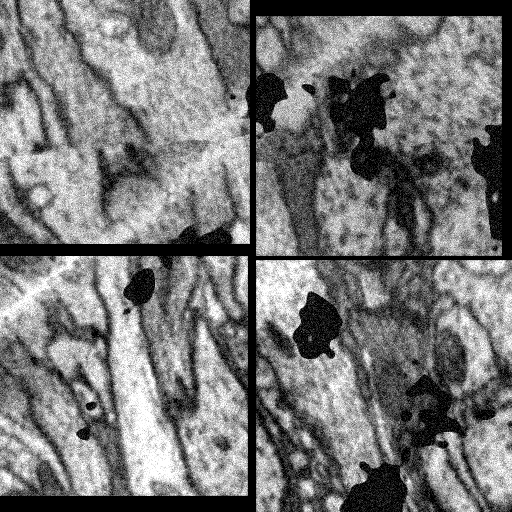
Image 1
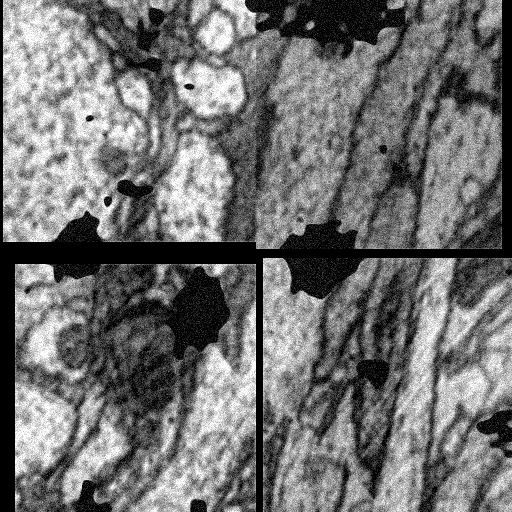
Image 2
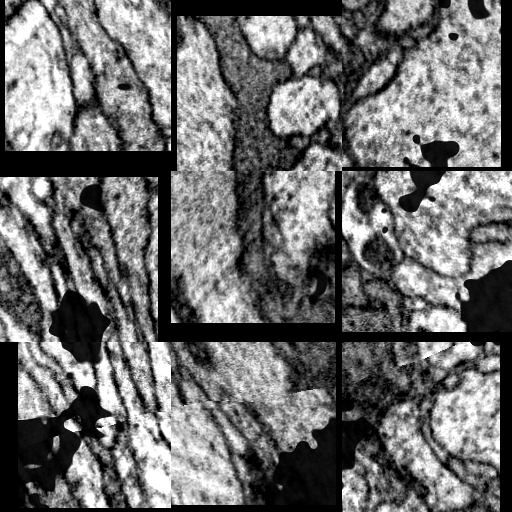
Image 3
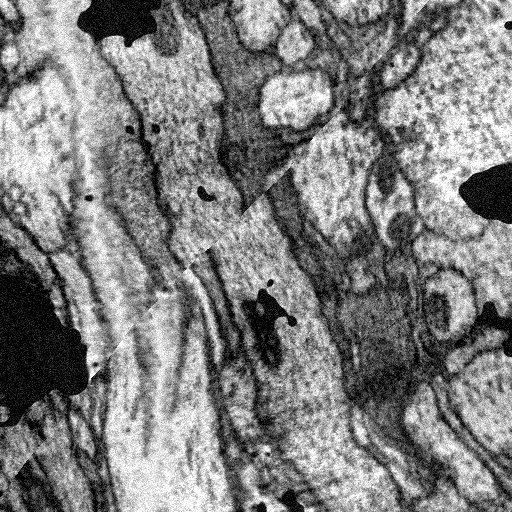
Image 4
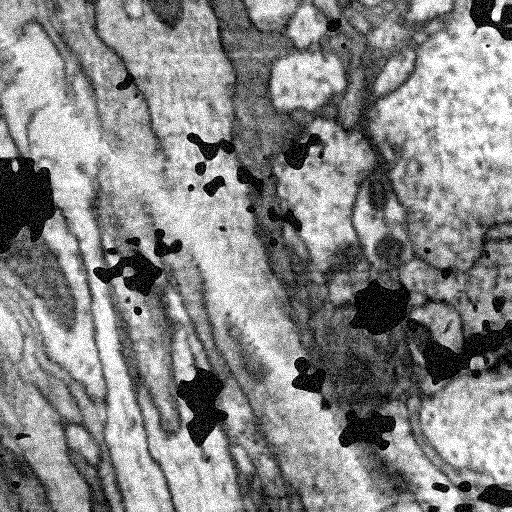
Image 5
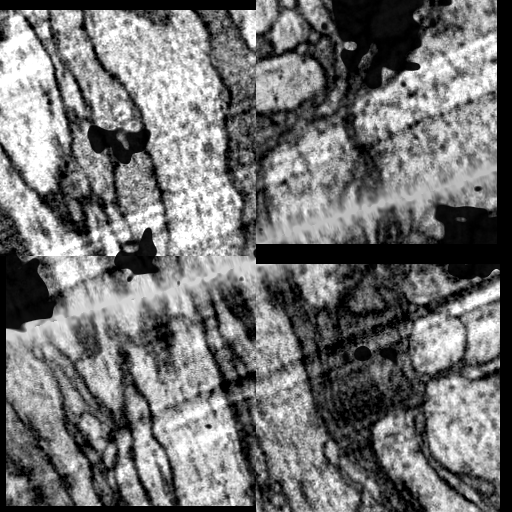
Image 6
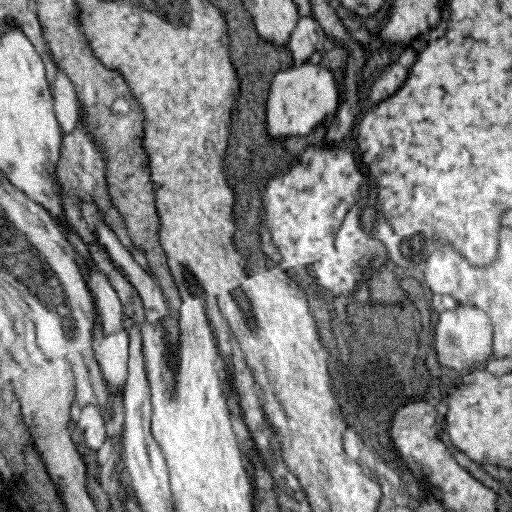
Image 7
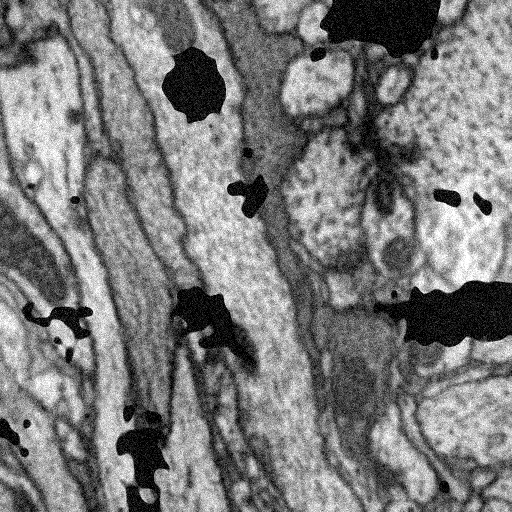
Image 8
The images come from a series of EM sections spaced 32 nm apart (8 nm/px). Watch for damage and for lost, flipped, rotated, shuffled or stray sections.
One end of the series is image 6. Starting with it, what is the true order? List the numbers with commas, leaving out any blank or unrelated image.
6, 7, 3, 5, 4, 8, 1, 2

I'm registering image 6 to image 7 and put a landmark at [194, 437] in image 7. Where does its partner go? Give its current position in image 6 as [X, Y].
[198, 437]

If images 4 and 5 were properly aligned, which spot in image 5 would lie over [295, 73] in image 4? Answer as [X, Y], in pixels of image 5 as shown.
[307, 54]

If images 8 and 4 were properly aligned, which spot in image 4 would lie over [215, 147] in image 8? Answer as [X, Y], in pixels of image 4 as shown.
[199, 141]

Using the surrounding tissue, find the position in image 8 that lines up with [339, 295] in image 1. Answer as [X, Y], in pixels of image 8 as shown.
[303, 292]

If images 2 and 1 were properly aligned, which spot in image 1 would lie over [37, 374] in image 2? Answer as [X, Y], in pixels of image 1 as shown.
[492, 395]

